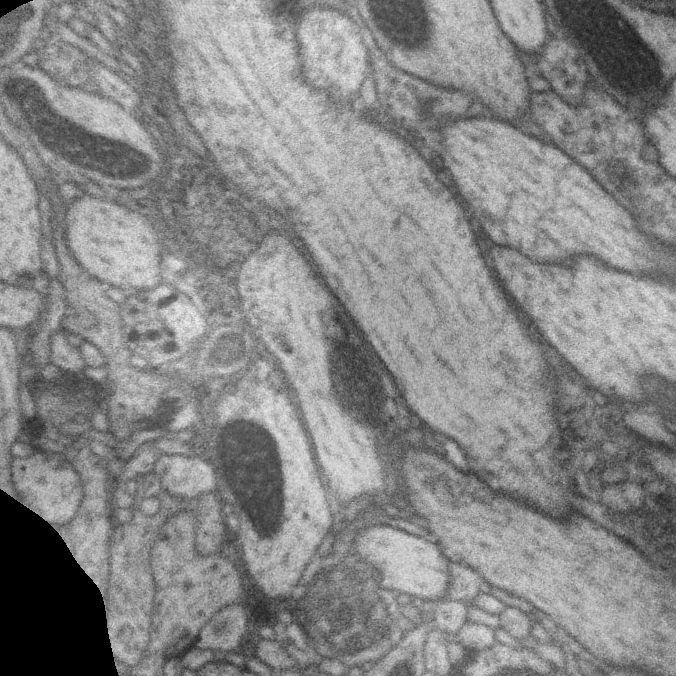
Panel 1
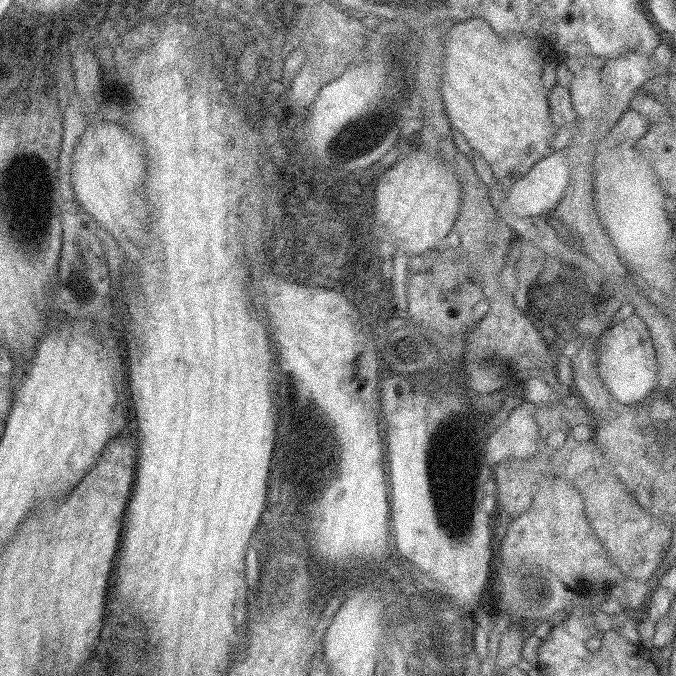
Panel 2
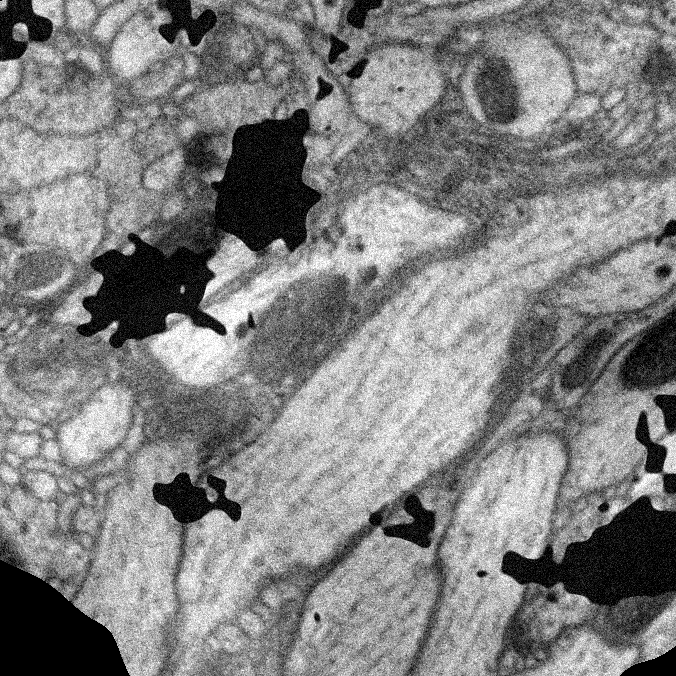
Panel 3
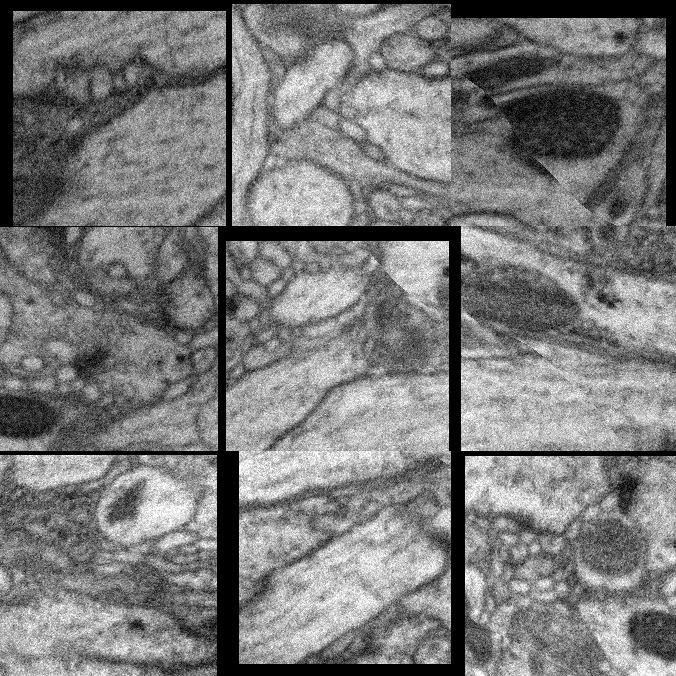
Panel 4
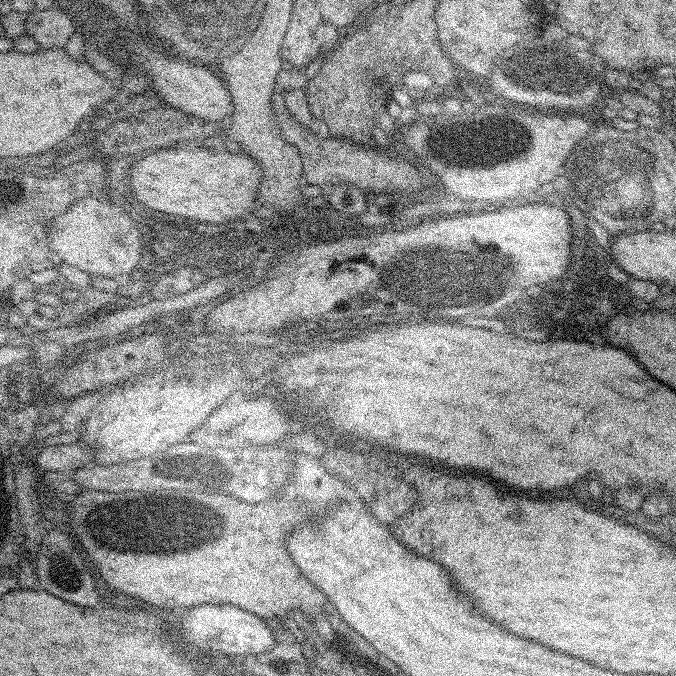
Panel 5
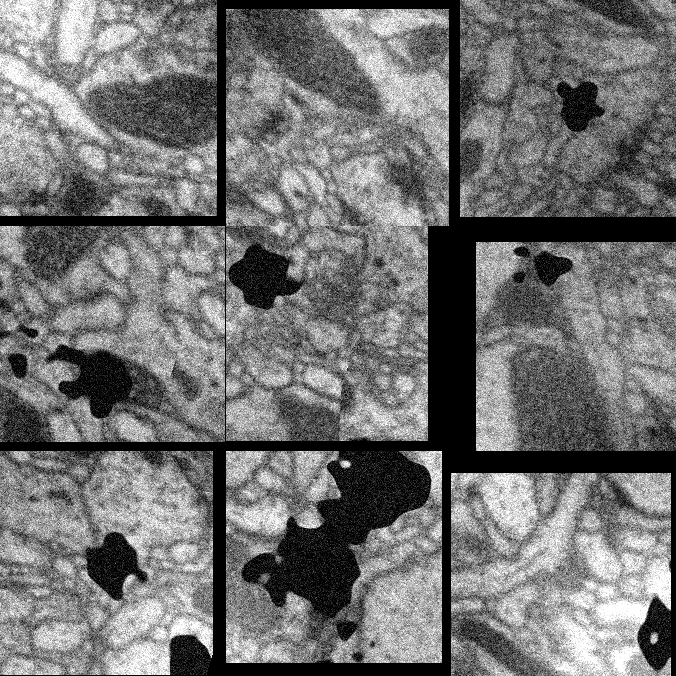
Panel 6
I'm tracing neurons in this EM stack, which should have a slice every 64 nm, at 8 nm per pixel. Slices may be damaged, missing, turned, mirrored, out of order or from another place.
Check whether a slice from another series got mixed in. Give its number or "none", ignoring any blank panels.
6

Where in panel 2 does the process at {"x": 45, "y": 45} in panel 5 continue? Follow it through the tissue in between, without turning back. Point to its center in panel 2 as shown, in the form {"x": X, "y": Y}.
{"x": 562, "y": 115}

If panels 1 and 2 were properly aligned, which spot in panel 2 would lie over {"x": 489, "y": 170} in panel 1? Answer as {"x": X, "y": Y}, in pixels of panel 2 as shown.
{"x": 85, "y": 367}

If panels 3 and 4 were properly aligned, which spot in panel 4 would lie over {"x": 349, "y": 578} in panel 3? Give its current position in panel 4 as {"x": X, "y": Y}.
{"x": 192, "y": 104}

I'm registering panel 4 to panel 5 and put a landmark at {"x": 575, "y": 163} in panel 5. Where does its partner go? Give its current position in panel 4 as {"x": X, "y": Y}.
{"x": 586, "y": 647}

